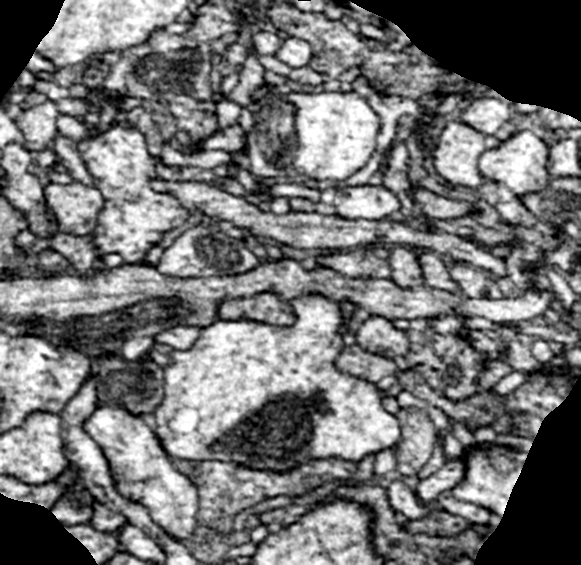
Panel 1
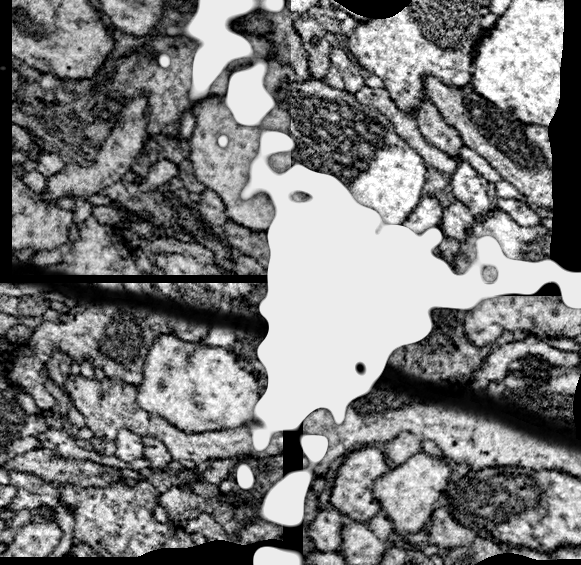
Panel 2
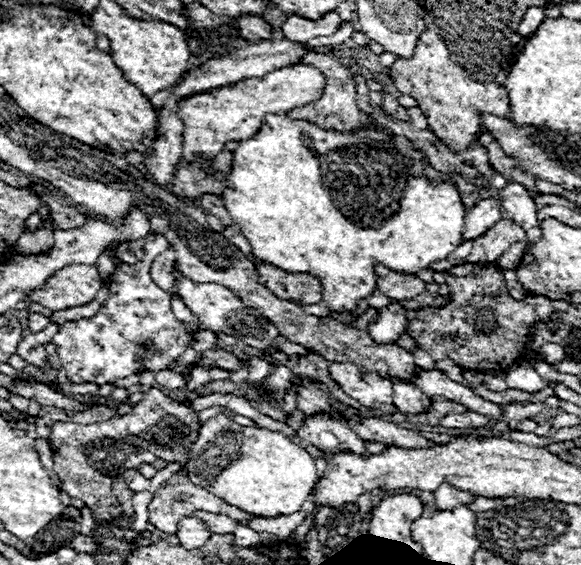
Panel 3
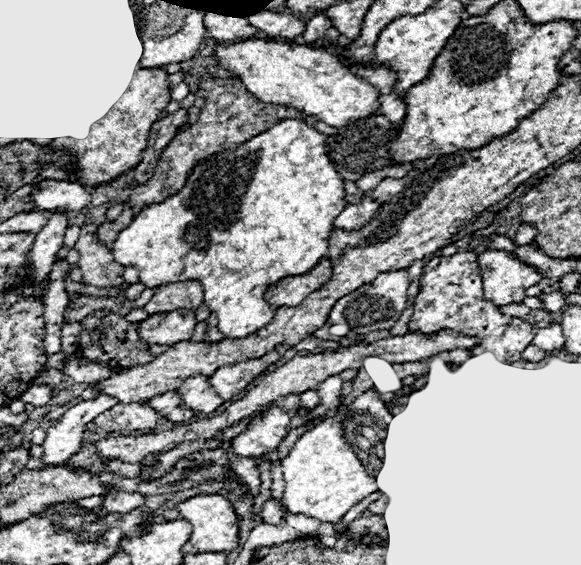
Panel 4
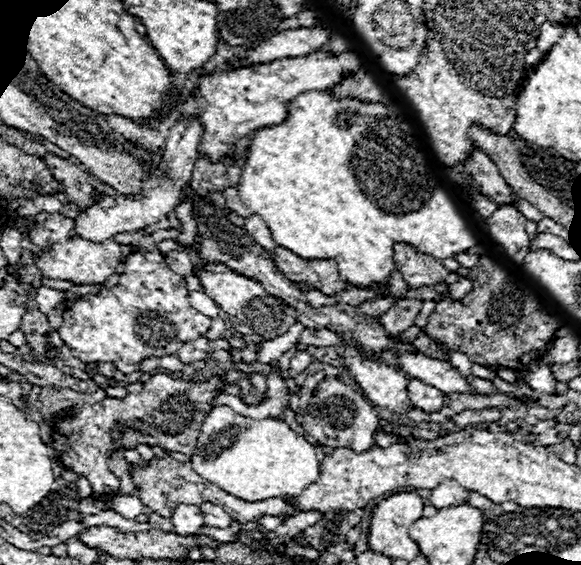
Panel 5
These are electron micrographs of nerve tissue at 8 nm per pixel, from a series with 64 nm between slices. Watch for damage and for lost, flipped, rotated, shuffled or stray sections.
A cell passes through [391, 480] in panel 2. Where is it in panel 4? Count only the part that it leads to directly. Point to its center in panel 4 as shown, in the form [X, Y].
[159, 552]

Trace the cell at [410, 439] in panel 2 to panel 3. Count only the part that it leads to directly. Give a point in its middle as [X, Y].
[447, 497]

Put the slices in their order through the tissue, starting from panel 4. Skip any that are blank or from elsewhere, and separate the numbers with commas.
4, 1, 3, 5, 2

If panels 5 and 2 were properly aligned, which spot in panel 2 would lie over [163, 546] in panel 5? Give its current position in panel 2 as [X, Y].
[103, 475]

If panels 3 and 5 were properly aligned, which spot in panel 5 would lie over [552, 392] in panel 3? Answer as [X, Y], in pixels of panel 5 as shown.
[570, 394]

